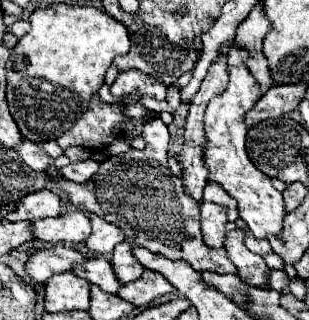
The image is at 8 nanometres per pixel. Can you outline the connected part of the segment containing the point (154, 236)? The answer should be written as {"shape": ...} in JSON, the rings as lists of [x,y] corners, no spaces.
{"shape":[[[154,118],[146,122],[142,138],[146,140],[144,150],[132,148],[126,154],[106,158],[100,164],[98,174],[84,184],[58,178],[58,188],[64,190],[78,208],[116,224],[126,234],[128,242],[140,244],[170,260],[184,260],[198,272],[236,272],[234,264],[228,260],[226,248],[208,248],[204,244],[200,232],[200,202],[184,192],[182,180],[168,168],[168,126],[160,118]]]}

